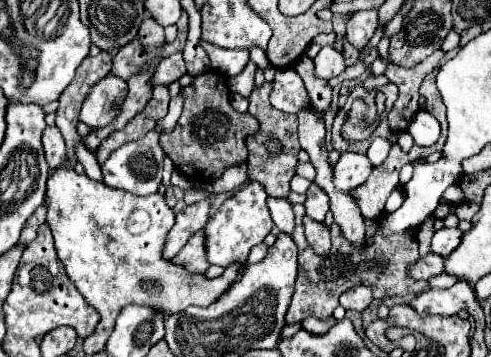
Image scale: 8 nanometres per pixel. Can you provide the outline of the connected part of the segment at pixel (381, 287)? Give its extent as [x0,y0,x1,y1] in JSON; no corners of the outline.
[285,205,429,323]

